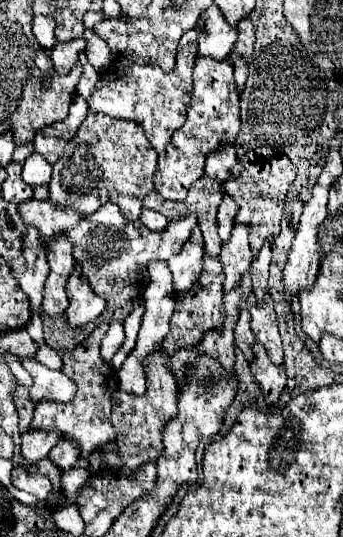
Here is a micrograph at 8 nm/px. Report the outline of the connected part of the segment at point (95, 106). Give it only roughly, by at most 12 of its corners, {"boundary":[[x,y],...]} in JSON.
{"boundary":[[196,30],[176,66],[100,76],[88,106],[138,122],[158,154],[186,120]]}

